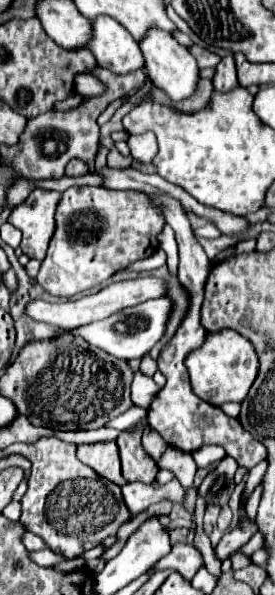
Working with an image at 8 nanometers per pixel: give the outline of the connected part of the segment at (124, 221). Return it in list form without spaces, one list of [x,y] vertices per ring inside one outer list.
[[[73,186],[65,190],[59,200],[55,218],[55,234],[35,278],[53,296],[75,296],[79,292],[85,292],[91,286],[97,286],[113,276],[117,270],[123,270],[129,264],[145,258],[149,250],[155,250],[155,246],[151,244],[151,236],[157,236],[165,226],[157,210],[153,210],[149,202],[145,202],[145,194],[137,190],[105,190],[101,186]]]

